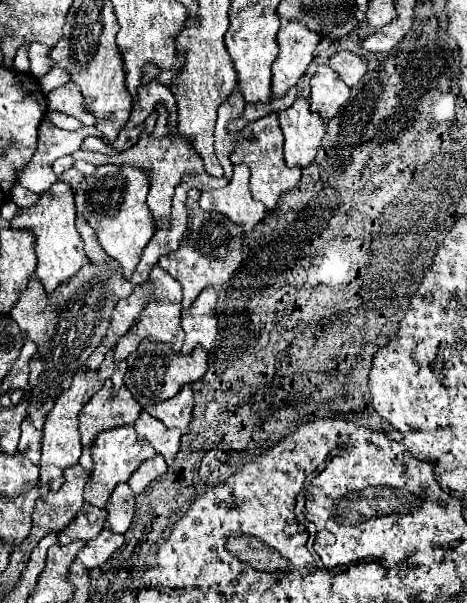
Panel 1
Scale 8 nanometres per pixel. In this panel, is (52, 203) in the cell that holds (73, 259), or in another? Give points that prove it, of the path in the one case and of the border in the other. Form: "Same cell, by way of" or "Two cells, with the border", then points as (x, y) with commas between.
Same cell, by way of (61, 231)

